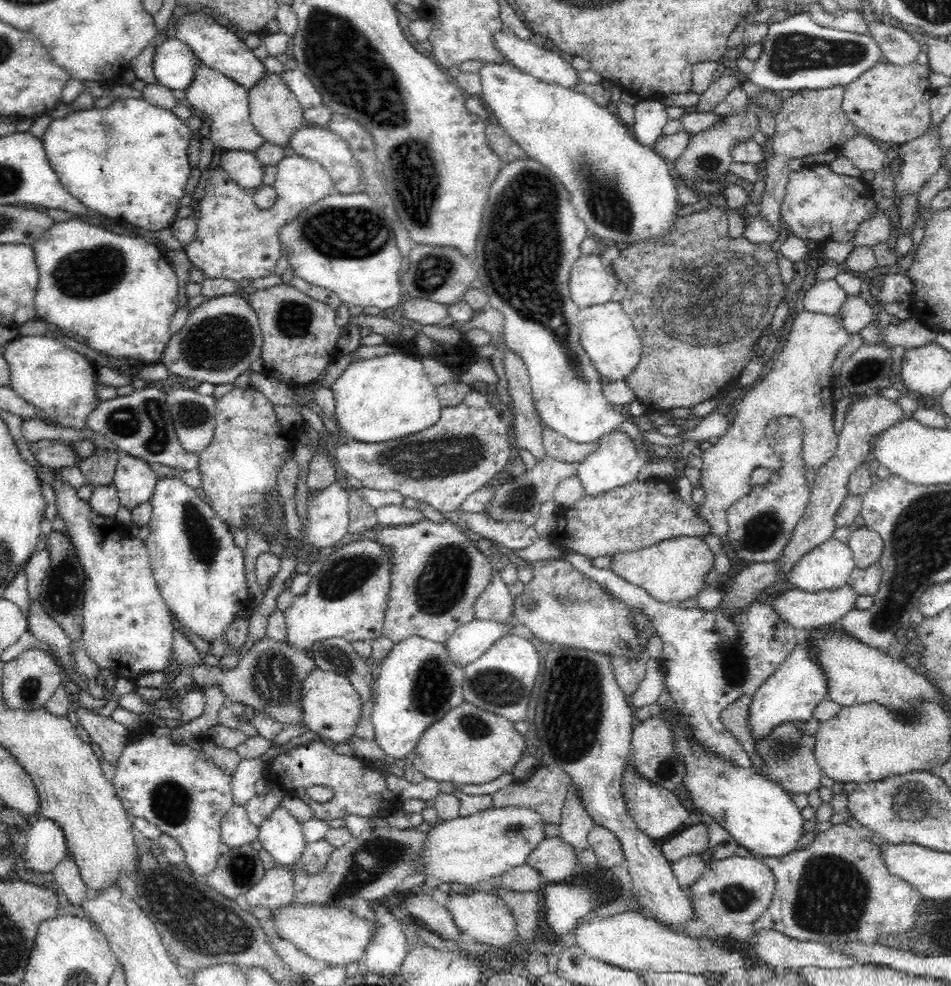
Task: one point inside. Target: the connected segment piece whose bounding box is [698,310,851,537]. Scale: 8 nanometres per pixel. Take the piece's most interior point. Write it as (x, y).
(800, 384)

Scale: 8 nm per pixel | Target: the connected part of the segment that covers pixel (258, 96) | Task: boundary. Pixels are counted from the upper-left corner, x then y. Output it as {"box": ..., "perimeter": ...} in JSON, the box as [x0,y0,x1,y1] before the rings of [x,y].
{"box":[249,71,303,148],"perimeter":[[[266,71],[265,78],[249,90],[249,117],[256,133],[265,142],[286,148],[290,138],[302,128],[303,108],[295,94],[282,81],[282,74]]]}

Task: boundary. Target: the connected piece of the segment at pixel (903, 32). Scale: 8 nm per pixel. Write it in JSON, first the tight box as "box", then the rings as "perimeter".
{"box":[867,22,921,67],"perimeter":[[[869,22],[867,25],[885,62],[904,67],[918,61],[921,46],[912,38],[911,30],[894,22],[888,26],[879,22]]]}

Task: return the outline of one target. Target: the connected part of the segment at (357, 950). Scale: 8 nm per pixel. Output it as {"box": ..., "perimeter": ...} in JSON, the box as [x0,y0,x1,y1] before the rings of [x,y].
{"box":[270,901,374,967],"perimeter":[[[293,901],[278,910],[270,910],[270,914],[273,915],[272,924],[281,937],[288,939],[308,957],[329,966],[345,967],[351,962],[362,963],[364,950],[374,936],[373,920],[358,917],[350,908],[330,908]]]}

